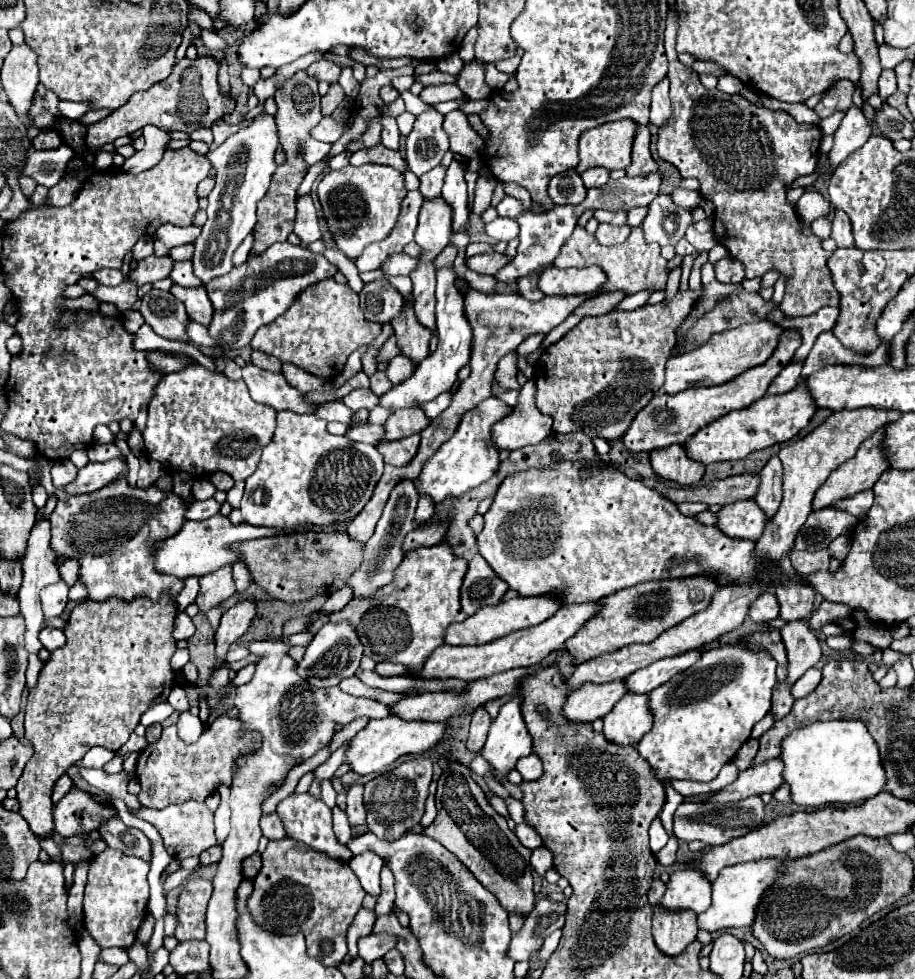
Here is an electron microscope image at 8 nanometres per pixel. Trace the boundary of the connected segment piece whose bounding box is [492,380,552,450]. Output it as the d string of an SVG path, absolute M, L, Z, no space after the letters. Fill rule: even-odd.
M528 380L520 390L520 402L504 420L496 422L492 428L492 440L498 450L524 448L528 444L538 444L552 436L552 418L540 414L536 404L536 384Z

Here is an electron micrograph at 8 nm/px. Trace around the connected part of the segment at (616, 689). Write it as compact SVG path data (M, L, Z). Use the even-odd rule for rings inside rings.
M624 680L606 684L584 684L580 686L580 690L572 690L568 694L568 700L564 704L564 716L572 722L594 722L596 718L604 718L624 694L628 694L628 686Z

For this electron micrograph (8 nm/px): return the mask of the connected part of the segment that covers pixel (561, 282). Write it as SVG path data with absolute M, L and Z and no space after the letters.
M550 266L538 278L538 288L544 294L568 296L568 294L588 294L596 292L606 282L604 272L598 266L590 268L566 268L560 270Z

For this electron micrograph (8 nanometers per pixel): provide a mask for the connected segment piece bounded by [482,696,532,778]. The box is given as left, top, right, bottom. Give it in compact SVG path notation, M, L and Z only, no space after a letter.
M522 696L512 698L500 708L498 718L492 722L482 756L494 766L494 776L508 774L516 760L532 752L532 738L522 718Z

